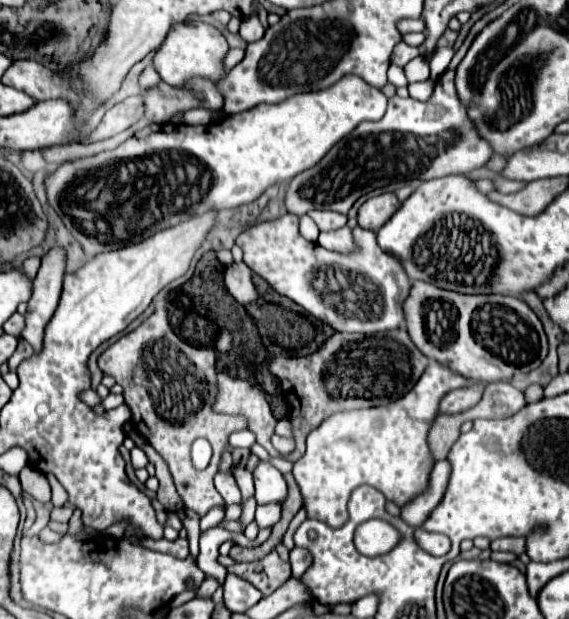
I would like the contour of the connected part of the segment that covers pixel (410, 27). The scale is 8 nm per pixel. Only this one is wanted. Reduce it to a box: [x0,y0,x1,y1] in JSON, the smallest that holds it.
[398,19,426,35]

